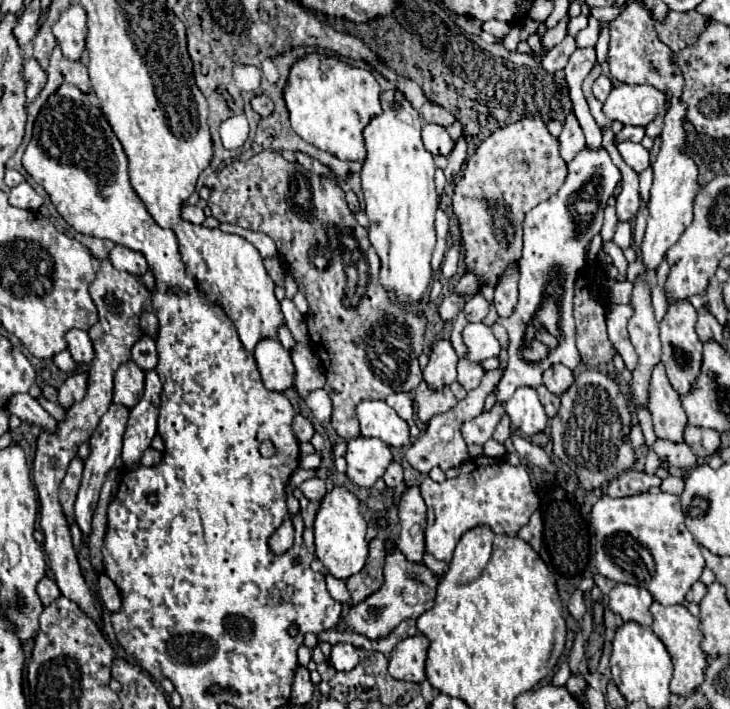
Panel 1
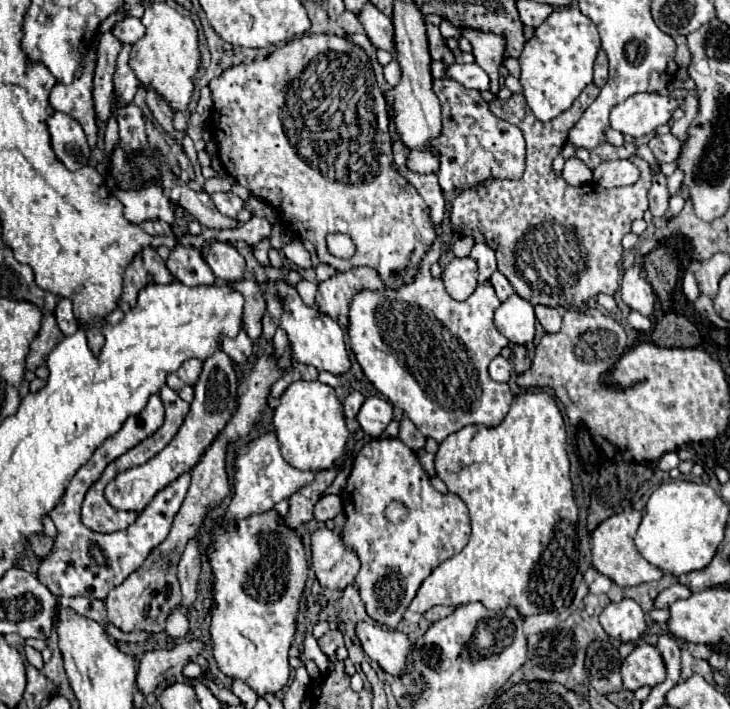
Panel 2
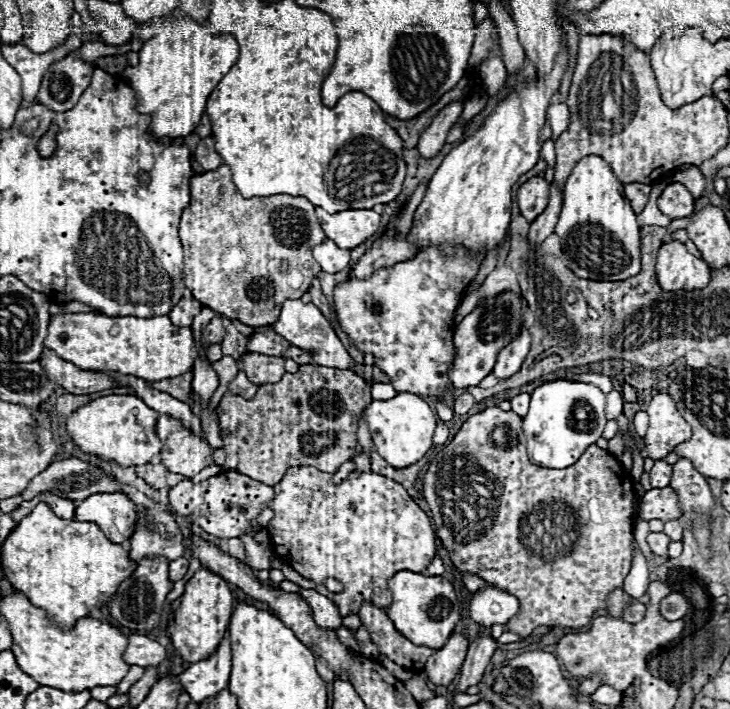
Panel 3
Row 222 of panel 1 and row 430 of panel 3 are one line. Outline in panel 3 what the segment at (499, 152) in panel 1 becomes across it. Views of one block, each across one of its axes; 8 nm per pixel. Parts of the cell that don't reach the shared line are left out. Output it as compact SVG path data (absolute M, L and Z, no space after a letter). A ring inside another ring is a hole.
M498 406L494 408L486 408L484 412L478 412L474 416L470 416L462 428L458 430L458 434L452 438L452 442L448 442L444 446L444 450L440 450L436 454L436 458L430 462L430 468L424 476L424 498L432 510L432 518L436 524L436 534L442 540L444 548L448 550L454 566L460 572L472 572L478 574L482 580L486 580L488 584L498 586L500 590L506 590L508 594L516 596L520 600L520 610L518 614L514 614L514 618L510 618L510 622L506 622L506 630L520 634L520 636L530 636L534 632L534 628L538 626L560 626L560 628L582 628L592 620L592 614L596 610L606 610L608 606L608 596L622 588L624 578L630 570L630 562L632 562L632 548L634 548L634 536L632 536L632 524L636 518L636 510L638 510L638 496L634 490L634 480L630 476L628 470L622 468L622 464L608 452L598 448L596 444L588 446L588 450L580 456L580 460L574 466L568 466L566 470L550 470L550 468L542 468L536 466L528 460L526 456L526 446L524 446L524 434L522 434L522 418L518 414L504 412ZM472 474L480 474L484 476L490 484L494 484L498 488L498 484L502 486L502 494L492 500L488 500L488 512L472 512L472 500L468 500L468 496L472 498Z

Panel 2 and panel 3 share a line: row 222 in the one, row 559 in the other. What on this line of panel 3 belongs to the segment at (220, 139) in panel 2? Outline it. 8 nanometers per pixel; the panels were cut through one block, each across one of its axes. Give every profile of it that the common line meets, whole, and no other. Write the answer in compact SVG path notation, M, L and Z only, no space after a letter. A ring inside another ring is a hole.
M300 466L290 468L282 482L274 486L276 496L272 502L268 502L268 508L274 510L274 518L266 526L274 544L274 552L302 578L312 580L316 584L316 592L334 600L342 616L358 614L360 604L366 600L378 608L386 608L390 606L388 580L400 570L412 570L420 574L436 556L436 540L430 518L418 508L418 504L398 482L386 476L374 472L352 472L342 484L332 484L330 478L332 474L320 472L312 466ZM350 504L354 504L356 508L352 510ZM326 578L336 578L344 586L344 590L330 592L324 586Z

